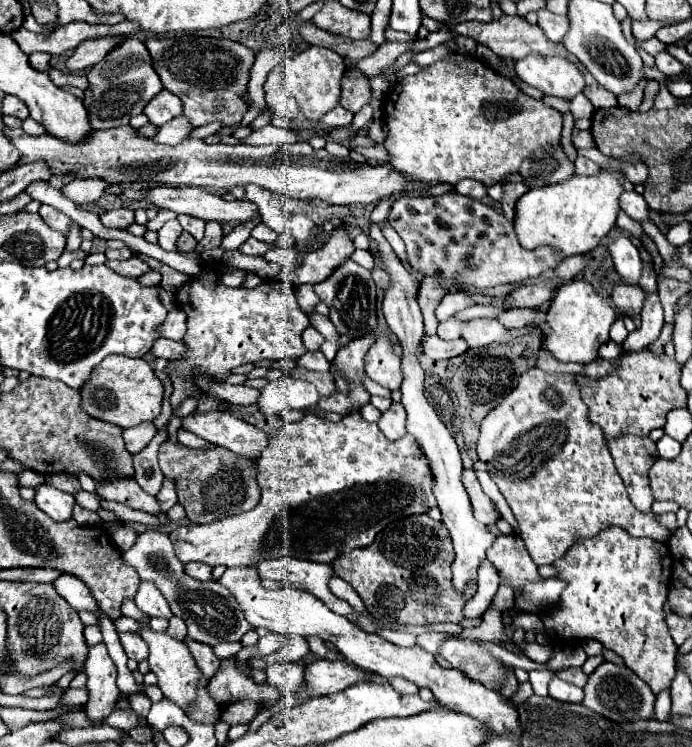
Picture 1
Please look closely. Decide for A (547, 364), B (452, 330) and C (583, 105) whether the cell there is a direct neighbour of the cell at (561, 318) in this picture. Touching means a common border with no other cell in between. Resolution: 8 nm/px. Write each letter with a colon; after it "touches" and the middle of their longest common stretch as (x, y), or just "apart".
A: touches (559, 359)
B: apart
C: apart

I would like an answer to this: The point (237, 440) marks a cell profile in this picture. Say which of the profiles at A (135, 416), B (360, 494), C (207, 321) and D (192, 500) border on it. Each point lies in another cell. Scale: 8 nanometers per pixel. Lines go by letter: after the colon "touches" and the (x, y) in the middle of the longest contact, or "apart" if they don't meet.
A: apart
B: touches (263, 449)
C: touches (209, 412)
D: touches (235, 453)

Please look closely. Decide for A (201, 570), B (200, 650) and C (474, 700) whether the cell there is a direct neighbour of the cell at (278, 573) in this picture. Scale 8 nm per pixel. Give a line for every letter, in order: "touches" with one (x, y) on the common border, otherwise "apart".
A: apart
B: apart
C: touches (321, 600)

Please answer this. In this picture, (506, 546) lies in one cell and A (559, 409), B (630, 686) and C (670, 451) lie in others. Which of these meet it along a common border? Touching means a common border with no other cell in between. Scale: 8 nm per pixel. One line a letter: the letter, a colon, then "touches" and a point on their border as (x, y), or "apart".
A: touches (527, 551)
B: apart
C: apart

